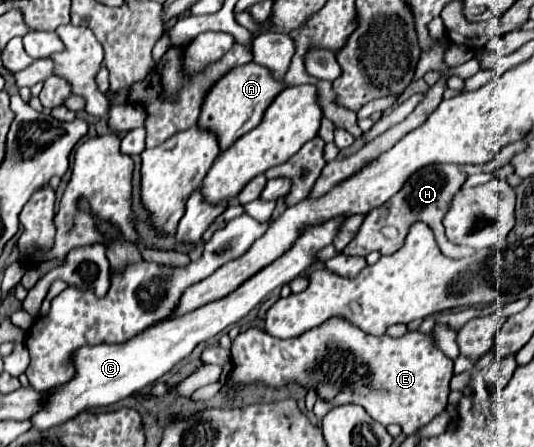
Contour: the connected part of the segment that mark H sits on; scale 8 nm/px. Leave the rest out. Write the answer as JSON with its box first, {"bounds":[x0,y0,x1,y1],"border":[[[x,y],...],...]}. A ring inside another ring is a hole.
{"bounds":[343,164,475,258],"border":[[[435,164],[435,166],[425,166],[423,170],[415,172],[407,180],[407,186],[403,186],[403,190],[399,190],[399,194],[395,194],[383,206],[371,210],[365,216],[365,222],[361,224],[357,236],[345,246],[343,254],[347,254],[347,256],[367,256],[373,250],[377,250],[381,254],[393,254],[403,244],[403,238],[407,236],[407,226],[411,226],[411,222],[415,222],[415,220],[423,220],[433,228],[435,240],[439,242],[439,248],[441,248],[443,254],[447,254],[449,258],[471,256],[475,250],[449,242],[447,236],[445,236],[443,224],[441,224],[443,214],[447,212],[447,206],[449,206],[451,198],[461,188],[465,178],[467,178],[467,172],[459,164]]]}

